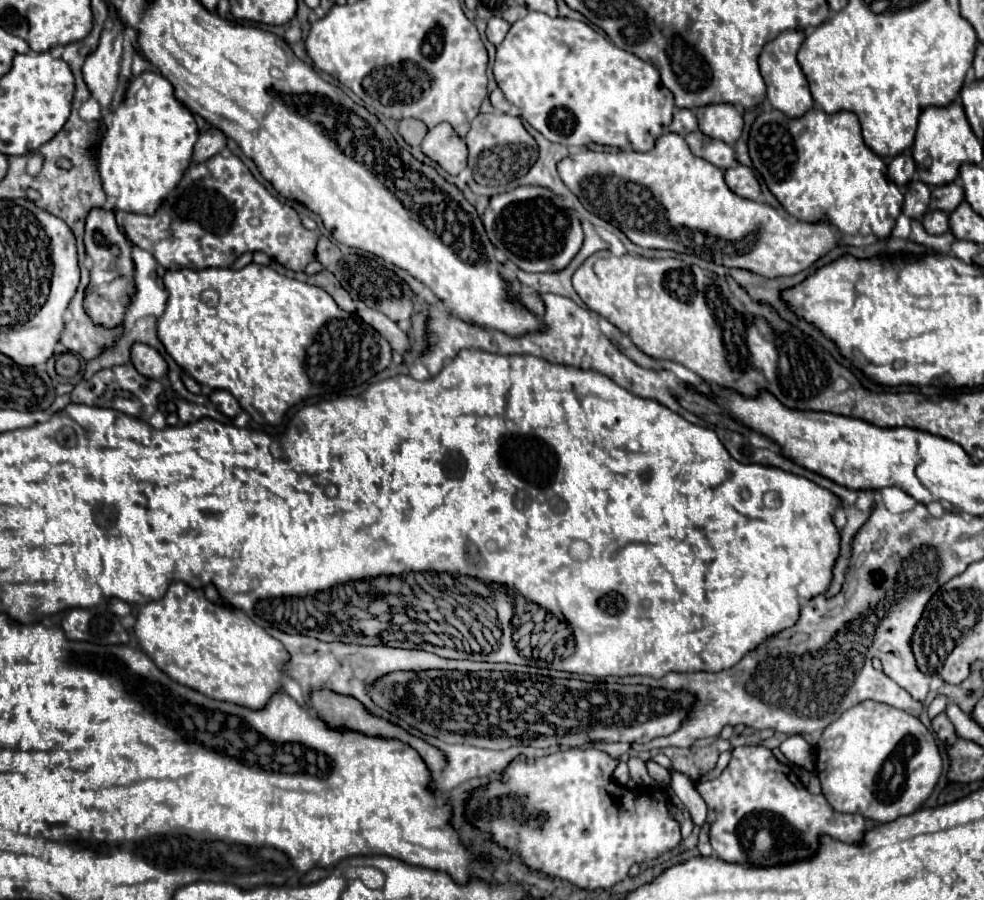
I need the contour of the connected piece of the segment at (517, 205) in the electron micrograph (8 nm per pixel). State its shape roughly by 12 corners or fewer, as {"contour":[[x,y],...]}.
{"contour":[[541,186],[493,196],[483,224],[525,272],[559,272],[577,214]]}

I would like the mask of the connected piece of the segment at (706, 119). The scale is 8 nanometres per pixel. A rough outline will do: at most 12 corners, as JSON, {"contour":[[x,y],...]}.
{"contour":[[731,104],[693,110],[699,130],[733,146],[743,116]]}

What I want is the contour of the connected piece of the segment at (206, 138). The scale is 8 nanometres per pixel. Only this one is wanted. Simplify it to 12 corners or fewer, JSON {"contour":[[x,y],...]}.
{"contour":[[209,128],[195,144],[193,162],[205,162],[227,146],[227,136]]}

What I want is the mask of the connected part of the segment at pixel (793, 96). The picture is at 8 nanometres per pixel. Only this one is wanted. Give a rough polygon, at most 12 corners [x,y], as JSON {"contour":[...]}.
{"contour":[[783,32],[759,58],[767,100],[789,118],[813,108],[797,62],[803,32]]}

